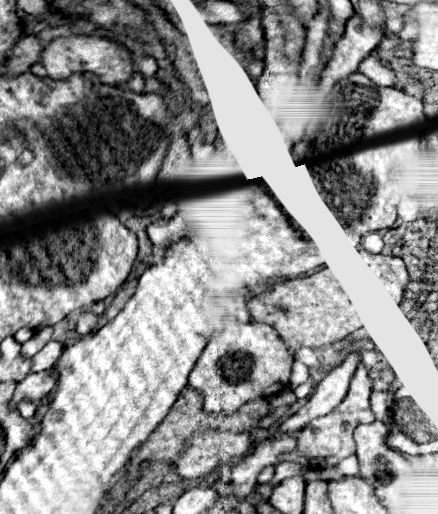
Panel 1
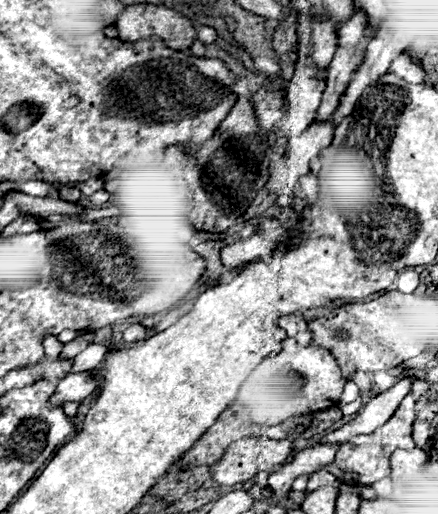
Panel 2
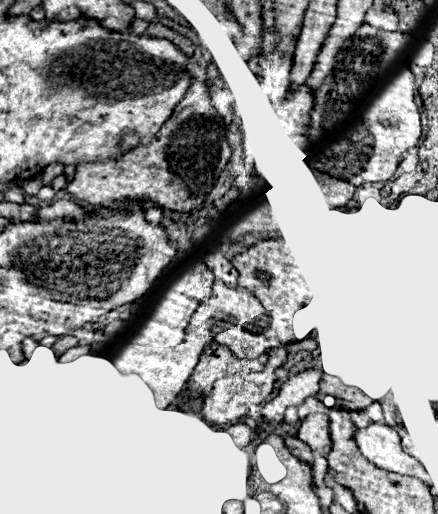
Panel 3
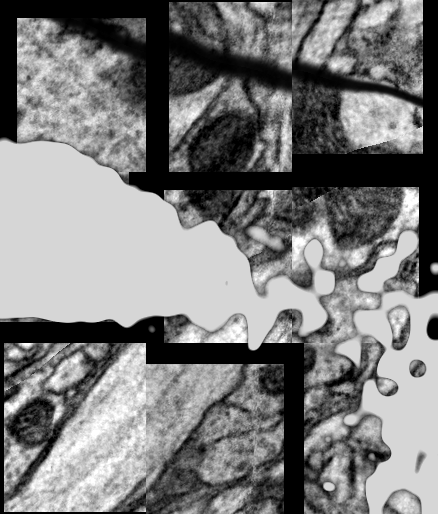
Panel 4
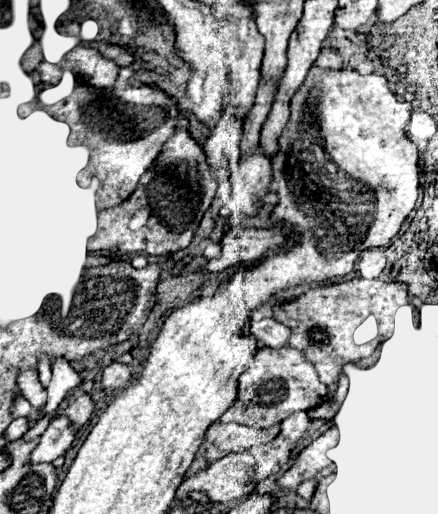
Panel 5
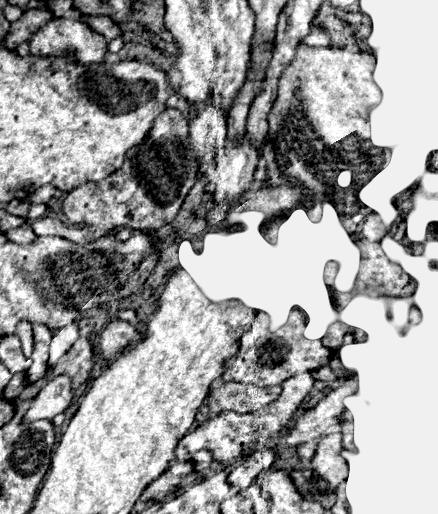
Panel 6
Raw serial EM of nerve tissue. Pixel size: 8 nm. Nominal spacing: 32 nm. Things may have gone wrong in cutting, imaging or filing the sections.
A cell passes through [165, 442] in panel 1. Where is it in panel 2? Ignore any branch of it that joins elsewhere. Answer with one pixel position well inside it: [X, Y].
[235, 424]

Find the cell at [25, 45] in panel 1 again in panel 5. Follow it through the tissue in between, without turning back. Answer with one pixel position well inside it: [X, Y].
[29, 60]

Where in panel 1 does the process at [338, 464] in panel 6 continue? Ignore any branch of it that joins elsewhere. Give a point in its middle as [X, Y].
[288, 497]

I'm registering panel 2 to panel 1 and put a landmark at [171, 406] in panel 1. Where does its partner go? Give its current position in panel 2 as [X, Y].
[216, 417]

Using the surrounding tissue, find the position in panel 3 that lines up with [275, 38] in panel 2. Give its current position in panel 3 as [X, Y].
[236, 3]

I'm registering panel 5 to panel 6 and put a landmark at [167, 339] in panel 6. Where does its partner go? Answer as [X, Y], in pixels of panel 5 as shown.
[165, 381]

